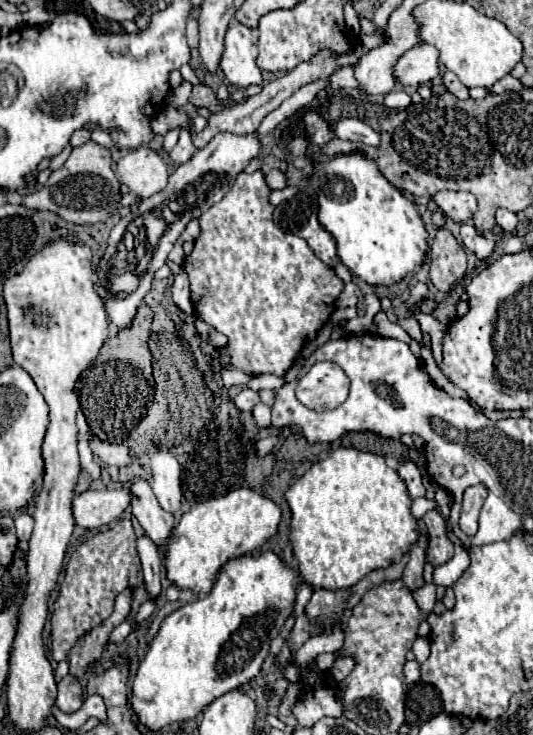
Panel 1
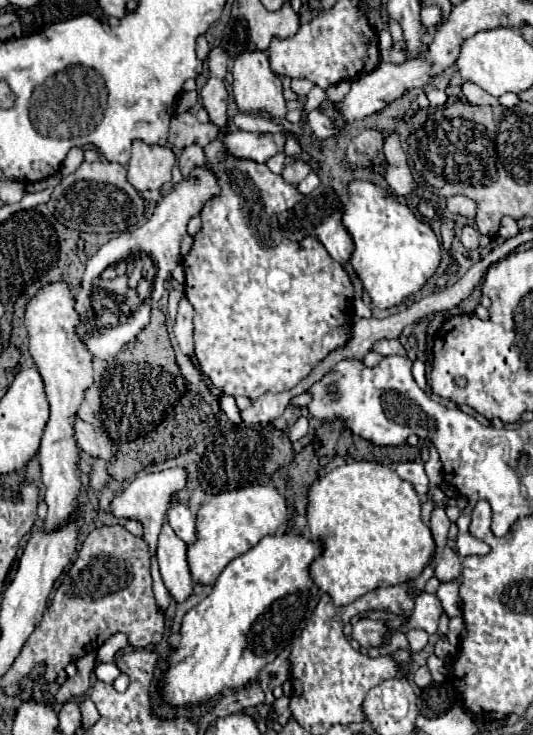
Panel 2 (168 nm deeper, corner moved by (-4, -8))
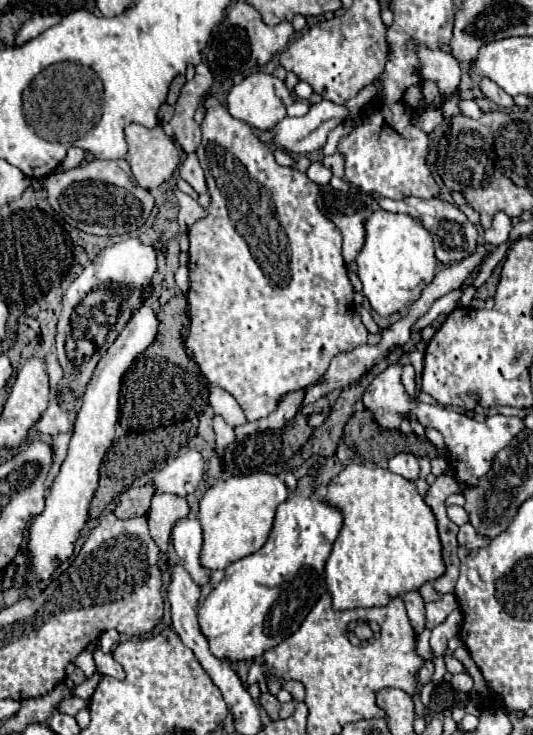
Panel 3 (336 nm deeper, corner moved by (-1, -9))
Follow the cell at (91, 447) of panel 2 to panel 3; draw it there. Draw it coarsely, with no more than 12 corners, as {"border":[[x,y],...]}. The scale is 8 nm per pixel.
{"border":[[56,402],[34,428],[46,436],[72,432],[74,418]]}

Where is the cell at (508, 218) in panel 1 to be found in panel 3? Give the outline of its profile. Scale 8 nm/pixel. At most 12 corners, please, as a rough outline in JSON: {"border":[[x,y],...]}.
{"border":[[504,212],[494,216],[484,240],[498,246],[508,240],[512,230]]}

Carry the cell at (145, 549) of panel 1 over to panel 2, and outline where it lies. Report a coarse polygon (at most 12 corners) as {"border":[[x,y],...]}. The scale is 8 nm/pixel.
{"border":[[183,469],[139,473],[109,505],[117,519],[145,527],[149,553]]}

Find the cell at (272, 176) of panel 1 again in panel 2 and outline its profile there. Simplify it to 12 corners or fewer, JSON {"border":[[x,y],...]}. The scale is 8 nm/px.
{"border":[[287,161],[283,179],[301,183],[311,173],[305,161]]}

